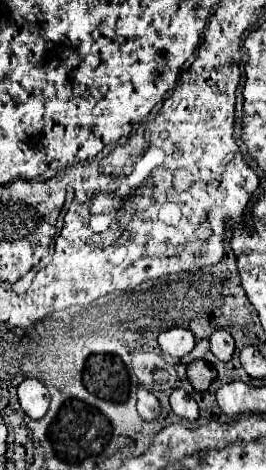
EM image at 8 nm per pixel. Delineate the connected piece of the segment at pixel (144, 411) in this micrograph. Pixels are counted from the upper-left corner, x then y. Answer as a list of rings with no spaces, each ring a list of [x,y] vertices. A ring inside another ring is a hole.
[[[139,389],[139,393],[137,393],[137,411],[139,411],[139,415],[145,421],[153,421],[153,419],[157,419],[159,409],[161,409],[161,405],[159,405],[157,397],[147,389]]]

